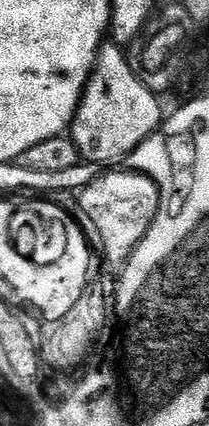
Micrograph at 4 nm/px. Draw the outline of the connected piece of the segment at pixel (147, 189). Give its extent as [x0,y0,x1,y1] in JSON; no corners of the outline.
[79,170,161,268]

